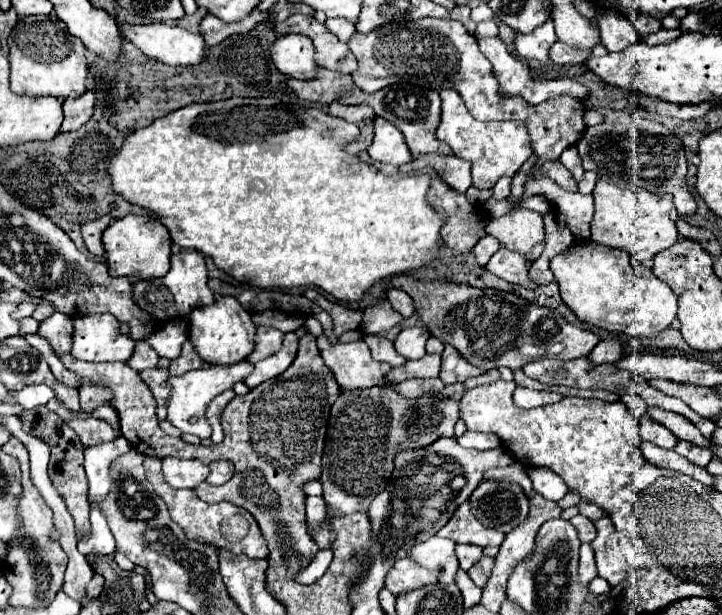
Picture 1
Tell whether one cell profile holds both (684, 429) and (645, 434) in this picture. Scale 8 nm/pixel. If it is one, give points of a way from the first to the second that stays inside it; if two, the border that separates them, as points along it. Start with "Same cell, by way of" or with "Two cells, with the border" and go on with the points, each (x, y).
Two cells, with the border (647, 415), (668, 428), (673, 435), (676, 435), (679, 441)

